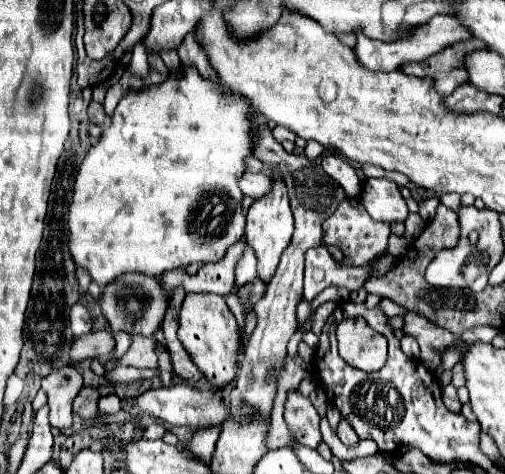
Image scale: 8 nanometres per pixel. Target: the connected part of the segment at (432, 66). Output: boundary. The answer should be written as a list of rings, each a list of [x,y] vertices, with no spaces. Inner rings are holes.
[[[467,39],[455,45],[449,45],[441,49],[439,53],[427,57],[425,61],[415,61],[401,65],[399,71],[415,77],[431,77],[435,79],[435,91],[441,97],[447,97],[453,93],[453,89],[467,81],[467,71],[463,69],[461,61],[467,53],[475,49],[485,49],[483,41],[479,39]]]

